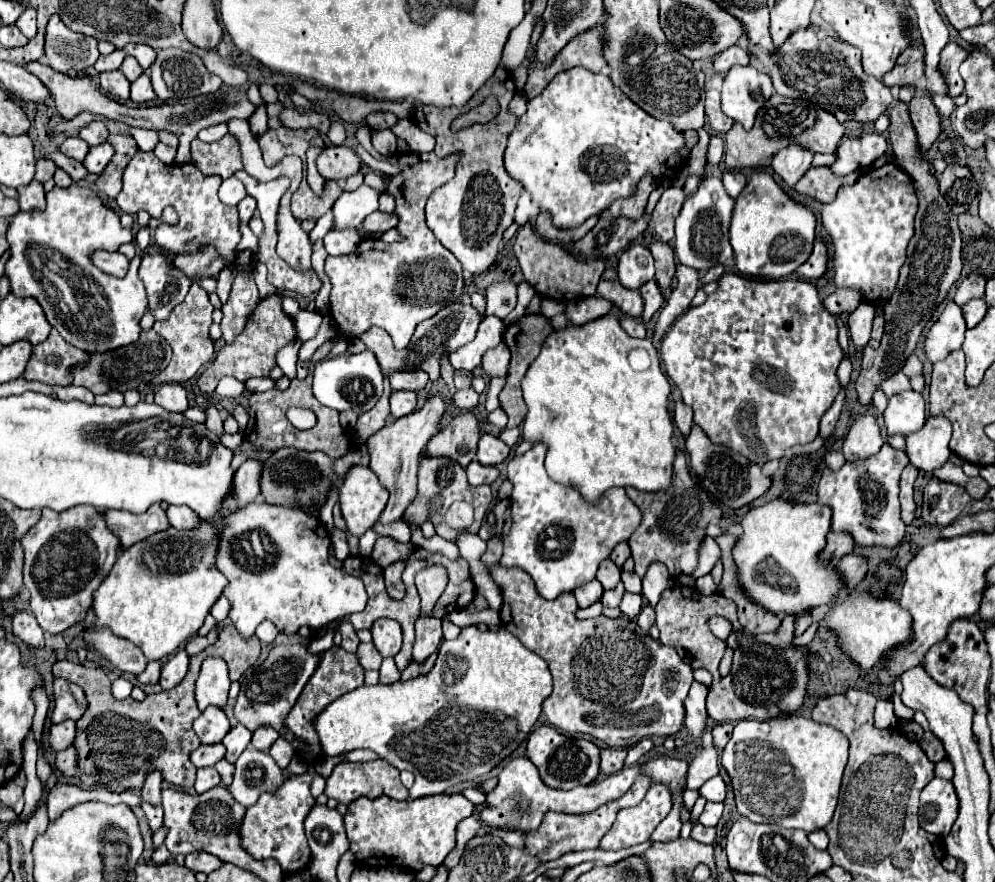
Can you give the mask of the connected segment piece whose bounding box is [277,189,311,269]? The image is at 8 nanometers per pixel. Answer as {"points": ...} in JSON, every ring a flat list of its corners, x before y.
{"points":[[287,189,281,197,279,207,279,243,277,253,283,257,293,269,309,269,311,267,311,243,309,235,301,229,299,221,291,215,289,209,291,191]]}

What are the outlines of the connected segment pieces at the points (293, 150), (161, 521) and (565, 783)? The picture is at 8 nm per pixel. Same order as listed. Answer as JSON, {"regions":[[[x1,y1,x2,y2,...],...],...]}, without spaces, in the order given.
{"regions":[[[267,129,257,141,267,167,273,167,287,155,299,156,306,166,306,151,311,145,325,149,325,141,317,129]],[[151,505,151,509,141,515,127,511,105,511,105,521,107,527,119,537,121,549,127,549,137,541,143,541,149,535,165,531,169,527,169,519,161,505]],[[543,725,537,727,527,743,527,757,539,769,541,779,555,789,573,789,577,785,589,785,599,775,599,747,587,739,571,739,557,729]]]}

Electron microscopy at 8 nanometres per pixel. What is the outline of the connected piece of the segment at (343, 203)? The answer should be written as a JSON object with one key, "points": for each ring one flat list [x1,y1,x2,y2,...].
{"points":[[361,185,351,193,343,191,333,205,335,229,347,229,347,227,357,229,367,215,377,211,379,207,377,199,379,199,379,191,367,185]]}

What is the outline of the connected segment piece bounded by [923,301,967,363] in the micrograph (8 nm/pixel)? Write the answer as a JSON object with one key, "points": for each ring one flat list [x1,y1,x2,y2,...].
{"points":[[953,301,947,303,947,307,943,309,941,317,935,321,935,325,929,329,927,337,925,337,925,355,931,363,943,361,951,351,961,349,963,343,963,333,965,333,967,325,963,321,961,315,961,307,955,305]]}

